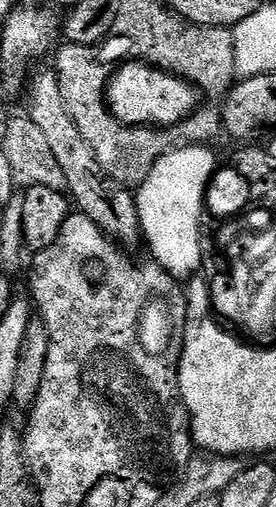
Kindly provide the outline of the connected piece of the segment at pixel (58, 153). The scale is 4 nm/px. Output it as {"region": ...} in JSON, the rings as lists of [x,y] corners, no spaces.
{"region":[[[48,68],[35,77],[36,74],[30,81],[32,94],[28,97],[26,113],[34,123],[38,123],[39,129],[46,134],[46,139],[54,150],[54,159],[58,160],[62,173],[66,175],[67,192],[71,195],[79,212],[87,215],[103,233],[116,241],[121,248],[133,251],[132,249],[139,244],[141,246],[143,240],[135,194],[100,171],[100,165],[96,161],[93,151],[90,150],[90,145],[79,134],[78,127],[75,126],[69,111],[66,110],[61,85],[58,83],[55,72]]]}

